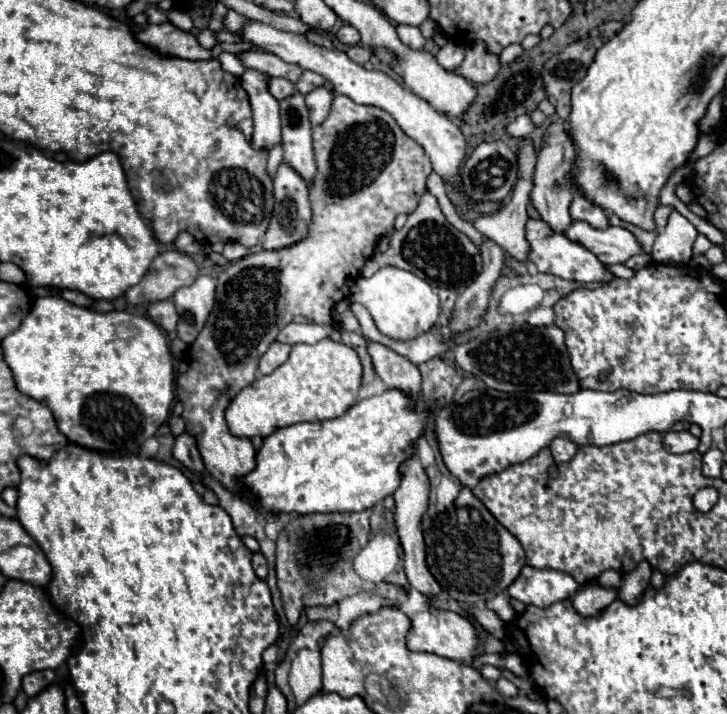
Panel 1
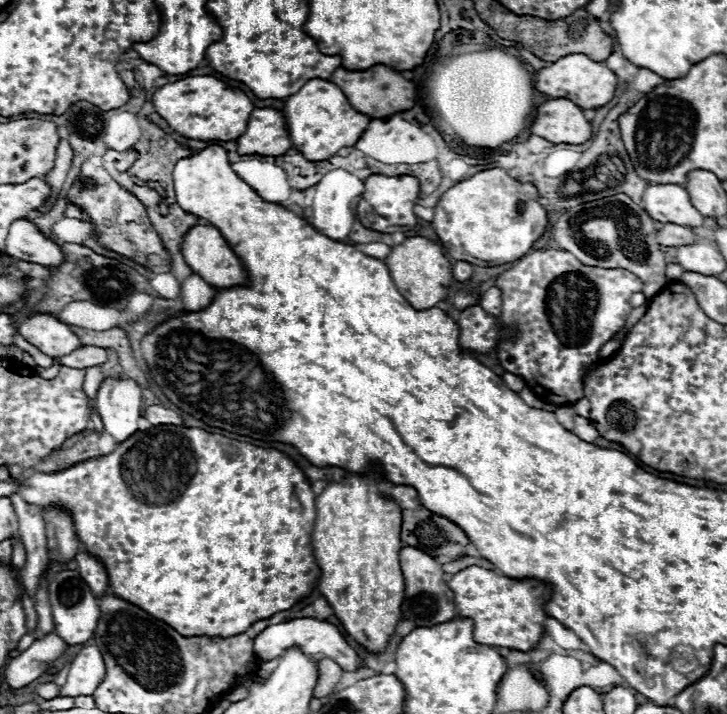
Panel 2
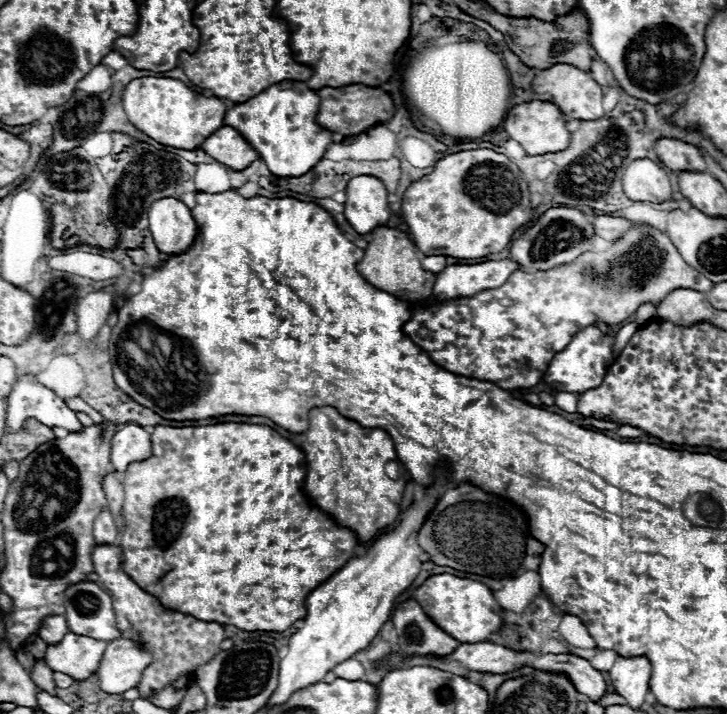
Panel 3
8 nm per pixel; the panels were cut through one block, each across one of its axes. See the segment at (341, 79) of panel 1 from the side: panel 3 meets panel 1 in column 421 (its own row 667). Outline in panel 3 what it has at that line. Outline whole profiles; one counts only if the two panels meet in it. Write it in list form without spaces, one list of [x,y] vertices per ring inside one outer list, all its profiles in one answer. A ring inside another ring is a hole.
[[[110,640],[96,670],[100,688],[110,694],[122,694],[128,688],[134,688],[142,678],[142,670],[150,662],[152,656],[138,650],[132,640]]]

